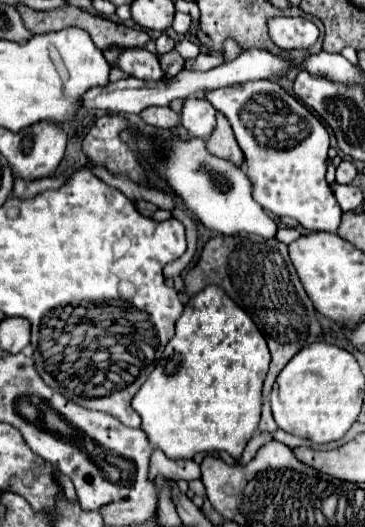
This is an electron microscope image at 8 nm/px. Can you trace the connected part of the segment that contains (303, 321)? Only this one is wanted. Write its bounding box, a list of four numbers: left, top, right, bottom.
[184,234,322,396]

